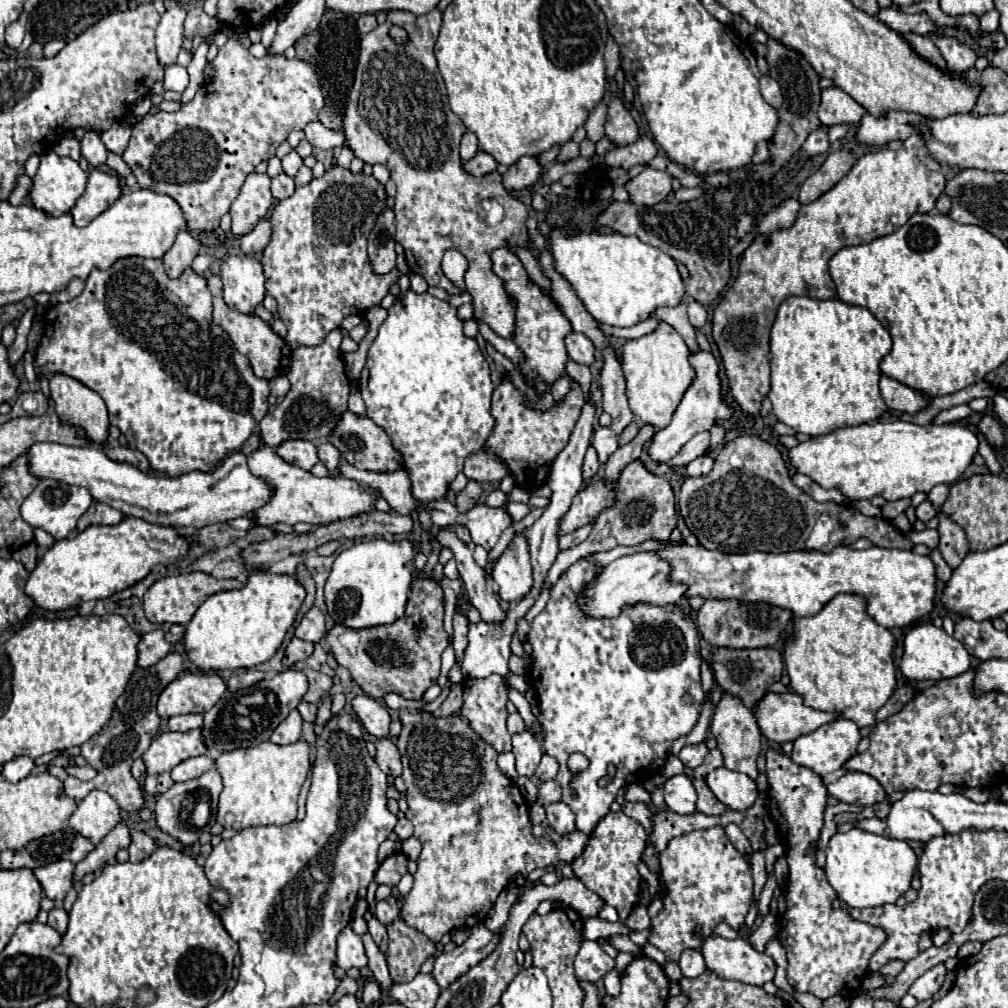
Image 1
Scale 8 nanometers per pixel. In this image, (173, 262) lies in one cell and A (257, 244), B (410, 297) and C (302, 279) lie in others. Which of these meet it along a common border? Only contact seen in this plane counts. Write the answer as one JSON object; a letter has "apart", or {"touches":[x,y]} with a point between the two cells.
{"A":"apart","B":"apart","C":"apart"}

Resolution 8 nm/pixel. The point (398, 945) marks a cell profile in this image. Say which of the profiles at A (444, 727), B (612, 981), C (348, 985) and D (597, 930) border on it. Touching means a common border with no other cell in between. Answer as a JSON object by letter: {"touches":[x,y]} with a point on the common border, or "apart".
{"A":{"touches":[419,931]},"B":"apart","C":"apart","D":"apart"}

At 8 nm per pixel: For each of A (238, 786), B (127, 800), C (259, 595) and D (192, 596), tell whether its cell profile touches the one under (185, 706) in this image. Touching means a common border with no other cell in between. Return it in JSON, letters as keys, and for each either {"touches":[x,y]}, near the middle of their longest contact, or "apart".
{"A":"apart","B":{"touches":[162,690]},"C":{"touches":[211,671]},"D":"apart"}

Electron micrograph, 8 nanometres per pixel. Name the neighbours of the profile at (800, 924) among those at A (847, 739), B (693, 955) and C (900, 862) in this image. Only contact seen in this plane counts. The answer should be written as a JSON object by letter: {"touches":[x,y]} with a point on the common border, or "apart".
{"A":{"touches":[804,766]},"B":"apart","C":{"touches":[830,884]}}

